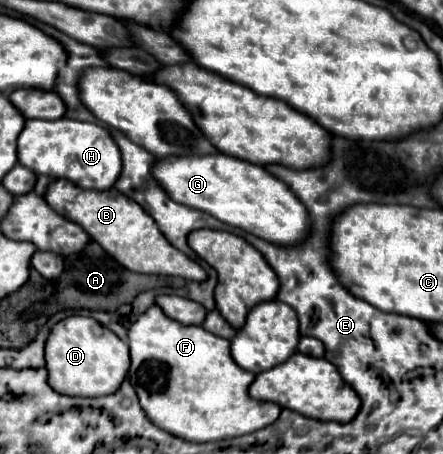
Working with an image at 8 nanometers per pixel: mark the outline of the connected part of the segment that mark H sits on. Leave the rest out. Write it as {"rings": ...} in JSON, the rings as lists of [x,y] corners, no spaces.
{"rings":[[[29,119],[17,139],[17,159],[35,175],[67,179],[83,189],[111,189],[121,173],[121,153],[109,131],[75,119]]]}

